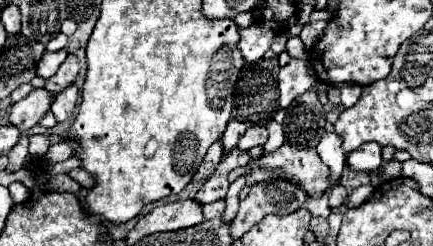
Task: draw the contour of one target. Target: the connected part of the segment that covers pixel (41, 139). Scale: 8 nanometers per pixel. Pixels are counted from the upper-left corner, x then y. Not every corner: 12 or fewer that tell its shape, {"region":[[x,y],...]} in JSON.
{"region":[[45,136],[29,138],[29,154],[45,156],[49,142]]}

